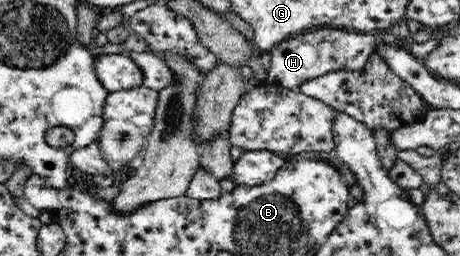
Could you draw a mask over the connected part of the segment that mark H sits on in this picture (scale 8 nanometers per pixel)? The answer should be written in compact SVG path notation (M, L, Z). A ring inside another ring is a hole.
M318 27L292 39L276 44L269 52L271 66L266 70L267 80L279 87L297 90L308 80L326 75L332 71L356 71L366 66L368 57L375 52L374 35L344 31L334 27Z

